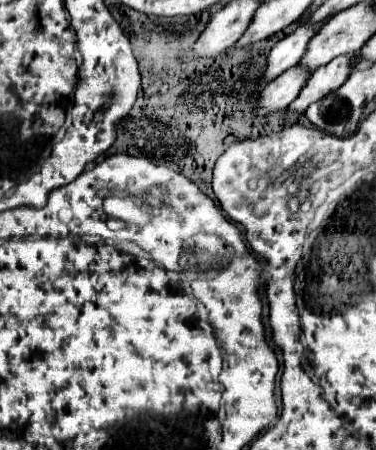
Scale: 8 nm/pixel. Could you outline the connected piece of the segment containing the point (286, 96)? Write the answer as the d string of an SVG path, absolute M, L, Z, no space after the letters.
M295 65L281 73L261 91L261 99L257 101L257 113L273 113L279 109L287 109L289 103L297 99L299 91L305 87L309 77L311 71L303 65Z

